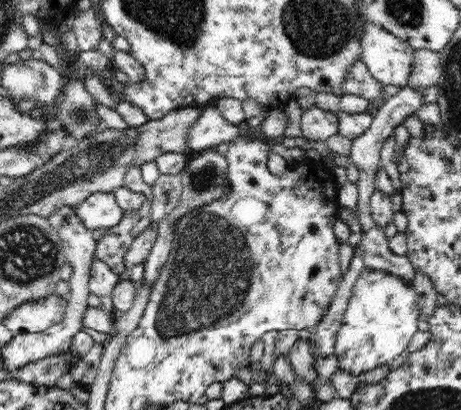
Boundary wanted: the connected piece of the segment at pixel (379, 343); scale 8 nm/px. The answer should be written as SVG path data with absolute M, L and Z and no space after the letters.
M366 268L355 282L335 342L340 368L359 374L395 360L417 332L421 316L413 284L384 270Z

